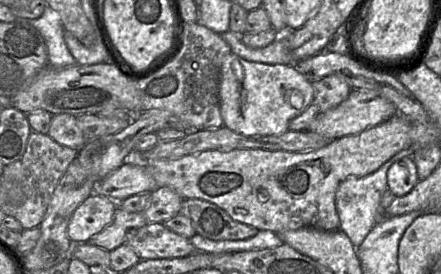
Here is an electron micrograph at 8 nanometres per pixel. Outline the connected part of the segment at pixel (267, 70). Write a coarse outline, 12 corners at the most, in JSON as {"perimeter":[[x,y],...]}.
{"perimeter":[[229,53],[223,125],[278,135],[314,100],[294,66]]}

